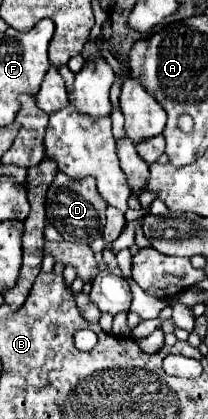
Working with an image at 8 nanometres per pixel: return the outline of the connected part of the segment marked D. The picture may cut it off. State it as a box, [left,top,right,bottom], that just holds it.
[47,172,107,242]

